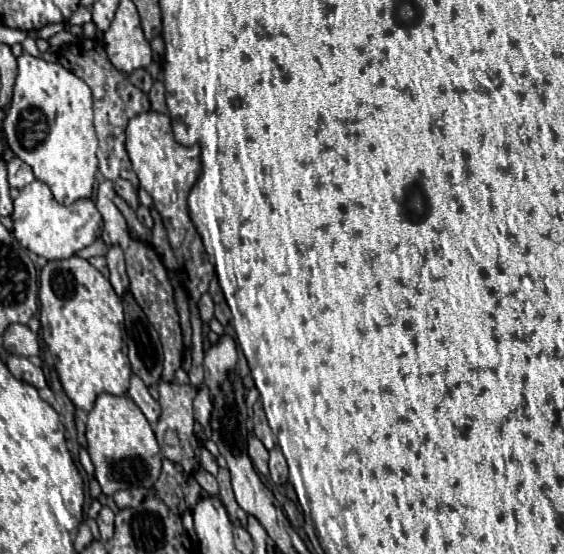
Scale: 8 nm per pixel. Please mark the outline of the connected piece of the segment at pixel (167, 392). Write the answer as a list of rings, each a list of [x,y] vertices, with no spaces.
[[[159,379],[159,405],[161,417],[155,425],[157,443],[161,447],[161,455],[173,463],[179,463],[187,473],[193,473],[199,467],[199,441],[193,433],[193,399],[195,399],[193,385],[177,385],[165,379]]]

